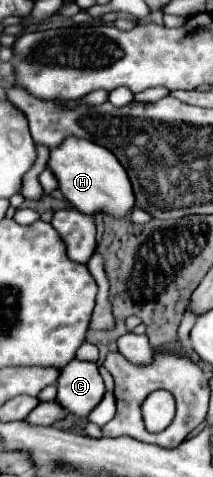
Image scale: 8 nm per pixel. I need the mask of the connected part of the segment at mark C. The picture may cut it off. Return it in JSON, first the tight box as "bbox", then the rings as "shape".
{"bbox":[57,359,105,417],"shape":[[[73,359],[67,367],[61,369],[57,381],[57,403],[69,413],[87,417],[95,409],[105,393],[99,369],[93,361]]]}

